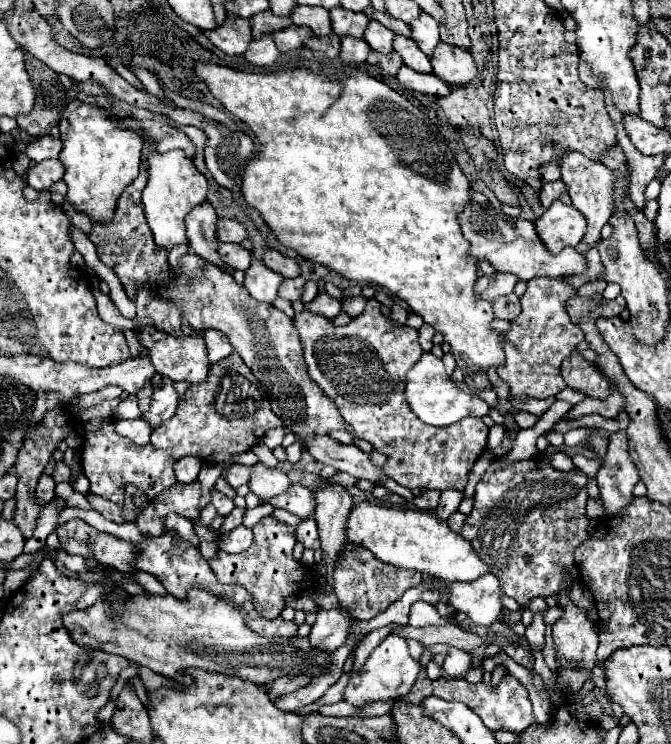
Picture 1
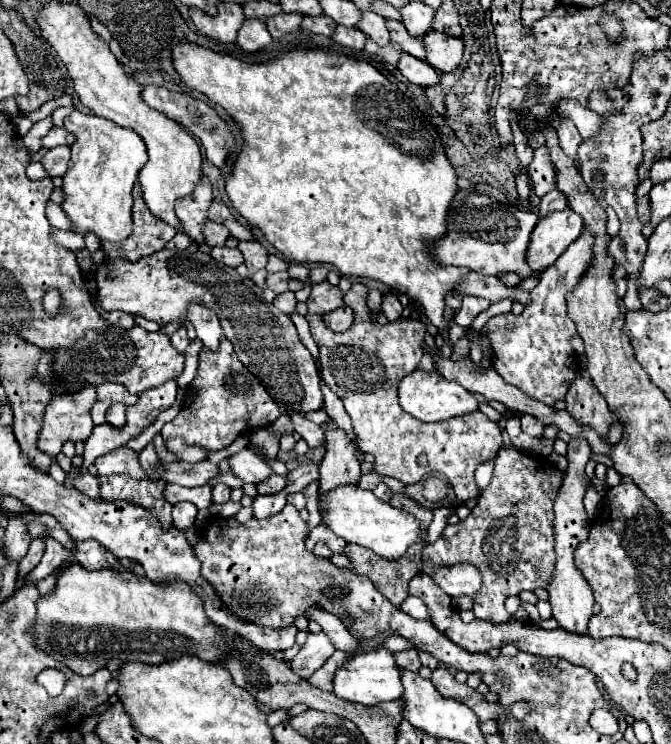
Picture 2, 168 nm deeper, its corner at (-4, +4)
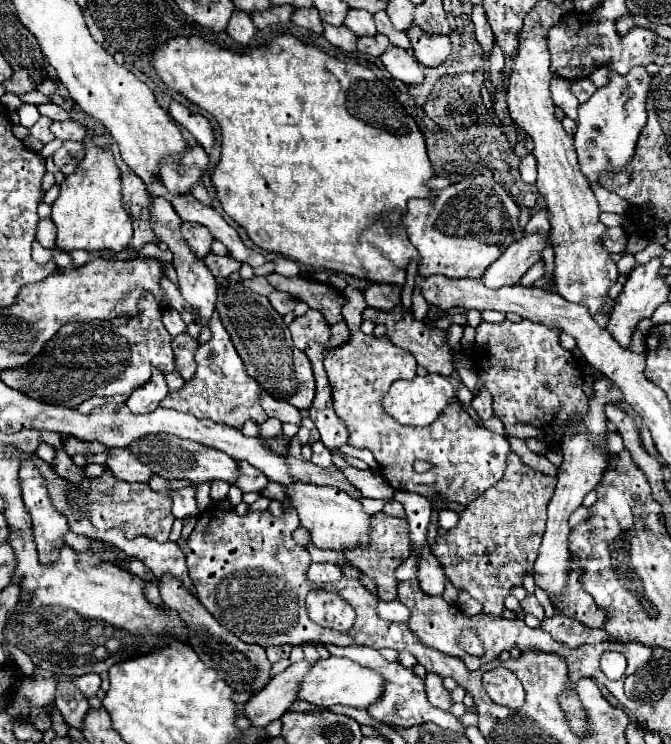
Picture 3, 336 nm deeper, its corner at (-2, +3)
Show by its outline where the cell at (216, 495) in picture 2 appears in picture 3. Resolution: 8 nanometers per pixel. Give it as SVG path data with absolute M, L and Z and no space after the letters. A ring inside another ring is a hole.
M212 482L212 484L210 484L210 498L212 498L214 502L224 500L226 494L228 494L228 488L230 488L230 484L226 484L226 482Z

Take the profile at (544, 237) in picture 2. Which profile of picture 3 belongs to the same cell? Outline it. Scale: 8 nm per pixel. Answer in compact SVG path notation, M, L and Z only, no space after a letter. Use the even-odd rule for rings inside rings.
M530 234L510 244L506 252L488 266L482 276L482 284L492 290L498 290L506 284L518 284L526 270L530 270L536 262L542 260L542 250L546 244L550 244L550 240L538 238L536 234Z

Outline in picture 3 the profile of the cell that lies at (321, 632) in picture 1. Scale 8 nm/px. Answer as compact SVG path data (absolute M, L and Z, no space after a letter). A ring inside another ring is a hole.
M306 660L296 662L286 672L272 678L266 688L254 694L244 706L244 716L250 724L262 728L272 720L278 720L292 706L298 694L298 680L302 680L302 674L306 674L308 668L310 664Z

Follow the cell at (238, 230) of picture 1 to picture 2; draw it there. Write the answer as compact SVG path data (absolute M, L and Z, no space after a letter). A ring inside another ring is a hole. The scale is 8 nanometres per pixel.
M206 221L206 227L204 227L204 239L206 239L206 245L210 247L224 247L226 245L226 239L230 237L230 231L222 225L222 223L214 223L214 221Z

